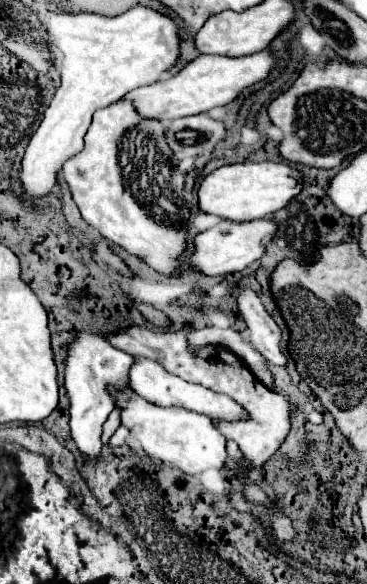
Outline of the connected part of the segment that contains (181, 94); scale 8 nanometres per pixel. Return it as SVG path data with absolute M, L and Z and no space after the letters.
M262 50L262 52L250 54L250 56L240 56L240 58L206 54L206 56L198 56L190 64L186 64L172 78L154 82L150 86L140 86L138 90L132 90L126 98L130 98L134 102L136 110L142 116L168 122L174 118L192 116L192 114L200 114L210 108L216 108L216 106L230 104L246 88L266 80L274 68L276 68L276 56L270 50Z

